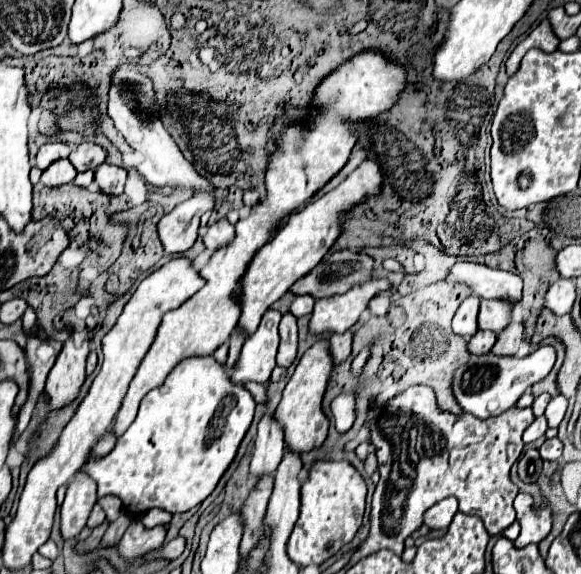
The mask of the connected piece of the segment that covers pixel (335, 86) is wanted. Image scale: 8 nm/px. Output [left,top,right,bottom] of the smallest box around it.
[111,51,405,437]

